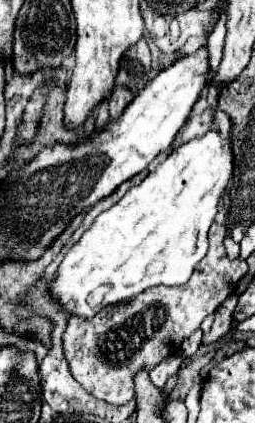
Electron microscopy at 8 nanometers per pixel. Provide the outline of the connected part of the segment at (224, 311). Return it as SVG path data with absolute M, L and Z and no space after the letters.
M232 293L215 312L215 319L209 332L204 333L202 344L210 344L228 333L232 327L232 313L236 308L238 298Z

